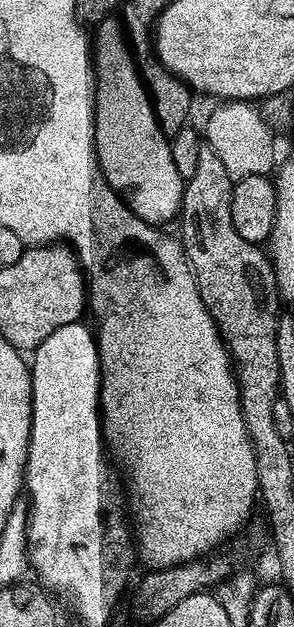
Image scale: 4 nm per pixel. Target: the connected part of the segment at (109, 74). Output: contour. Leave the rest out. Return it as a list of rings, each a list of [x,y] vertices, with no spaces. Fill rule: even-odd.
[[[116,18],[101,20],[94,28],[94,79],[96,82],[96,157],[106,182],[118,193],[138,218],[147,224],[164,226],[167,220],[179,217],[180,204],[184,201],[186,180],[179,176],[174,164],[174,154],[166,135],[152,109],[152,97],[144,87],[136,57],[126,39],[121,21]]]

